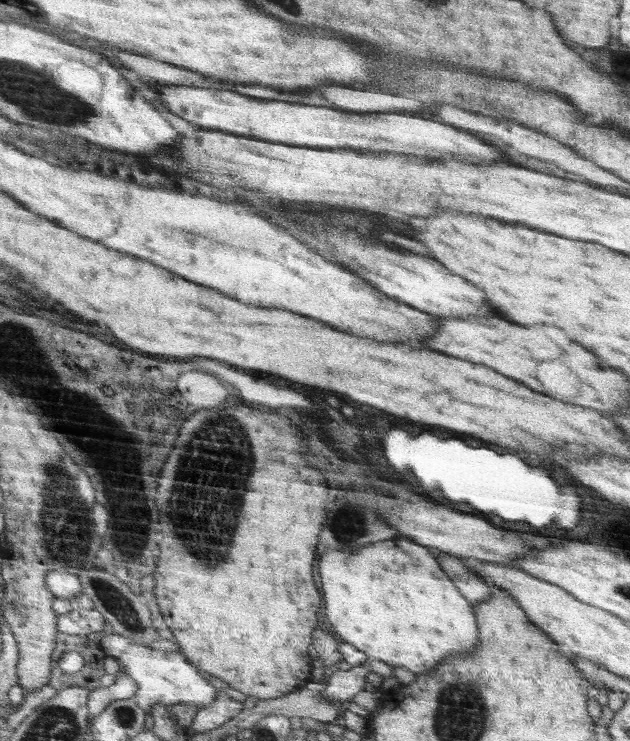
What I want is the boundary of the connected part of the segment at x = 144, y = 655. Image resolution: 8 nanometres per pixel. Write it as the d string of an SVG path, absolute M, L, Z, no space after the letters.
M114 632L113 635L108 635L100 641L102 642L104 649L110 656L116 658L122 666L122 672L132 675L139 684L139 691L136 696L141 707L144 707L146 711L154 714L156 705L177 705L177 704L197 704L201 710L211 705L218 697L217 689L202 676L200 668L192 663L189 658L182 653L176 652L164 652L154 649L150 646L144 646L139 642L133 642L127 635Z

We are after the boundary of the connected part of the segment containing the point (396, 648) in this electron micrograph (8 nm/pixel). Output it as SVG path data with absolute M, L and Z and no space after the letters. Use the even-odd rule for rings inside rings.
M396 536L391 539L376 544L371 544L362 548L362 550L330 550L328 554L320 557L318 562L318 572L322 576L322 590L324 590L324 612L326 613L326 620L330 622L330 626L334 628L334 634L340 636L344 642L351 644L365 652L370 659L378 659L393 667L407 668L415 675L426 674L430 668L434 668L436 664L440 664L444 658L448 658L450 654L462 654L462 652L470 652L474 650L474 646L478 644L478 632L476 630L476 619L472 608L470 608L470 601L460 594L458 587L450 582L451 577L444 574L444 570L440 570L440 562L436 556L432 555L429 547L422 546L420 543L404 537Z

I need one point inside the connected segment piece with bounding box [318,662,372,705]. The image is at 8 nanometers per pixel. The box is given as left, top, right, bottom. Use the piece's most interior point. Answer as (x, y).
(341, 685)

